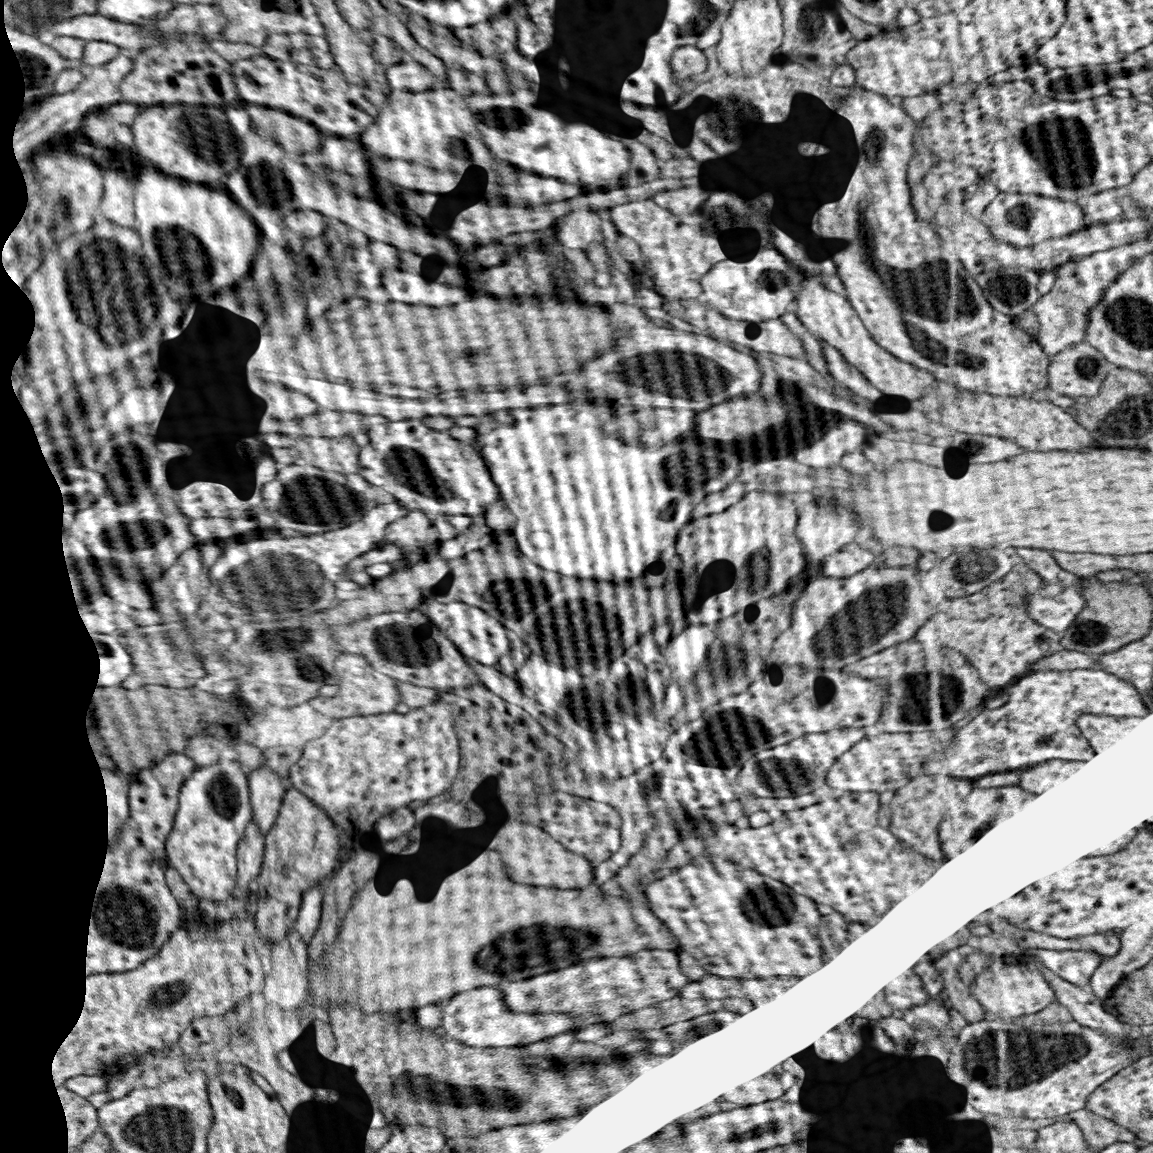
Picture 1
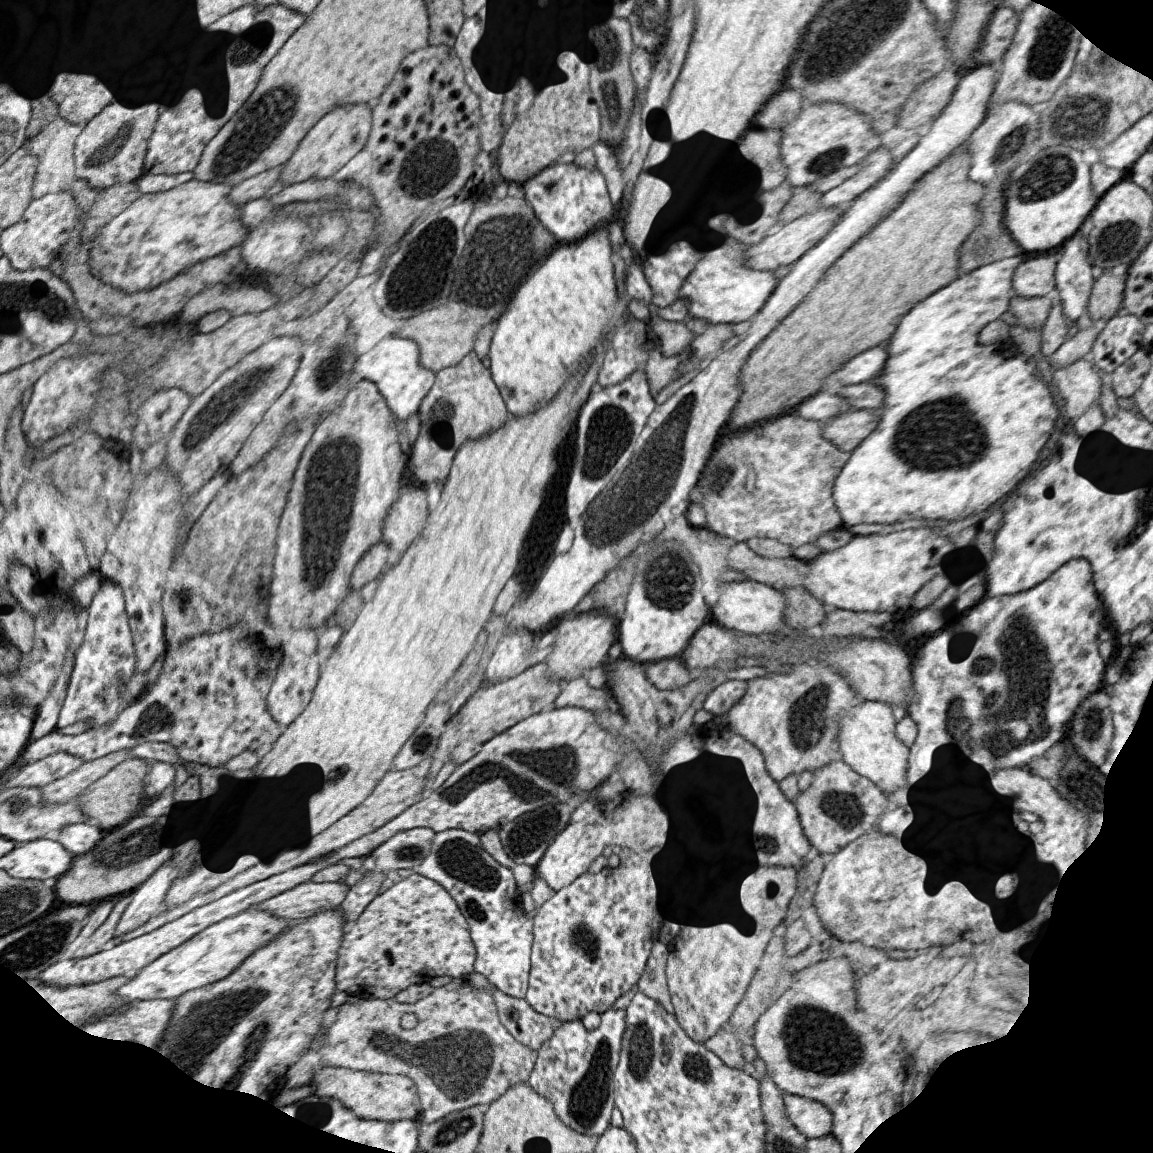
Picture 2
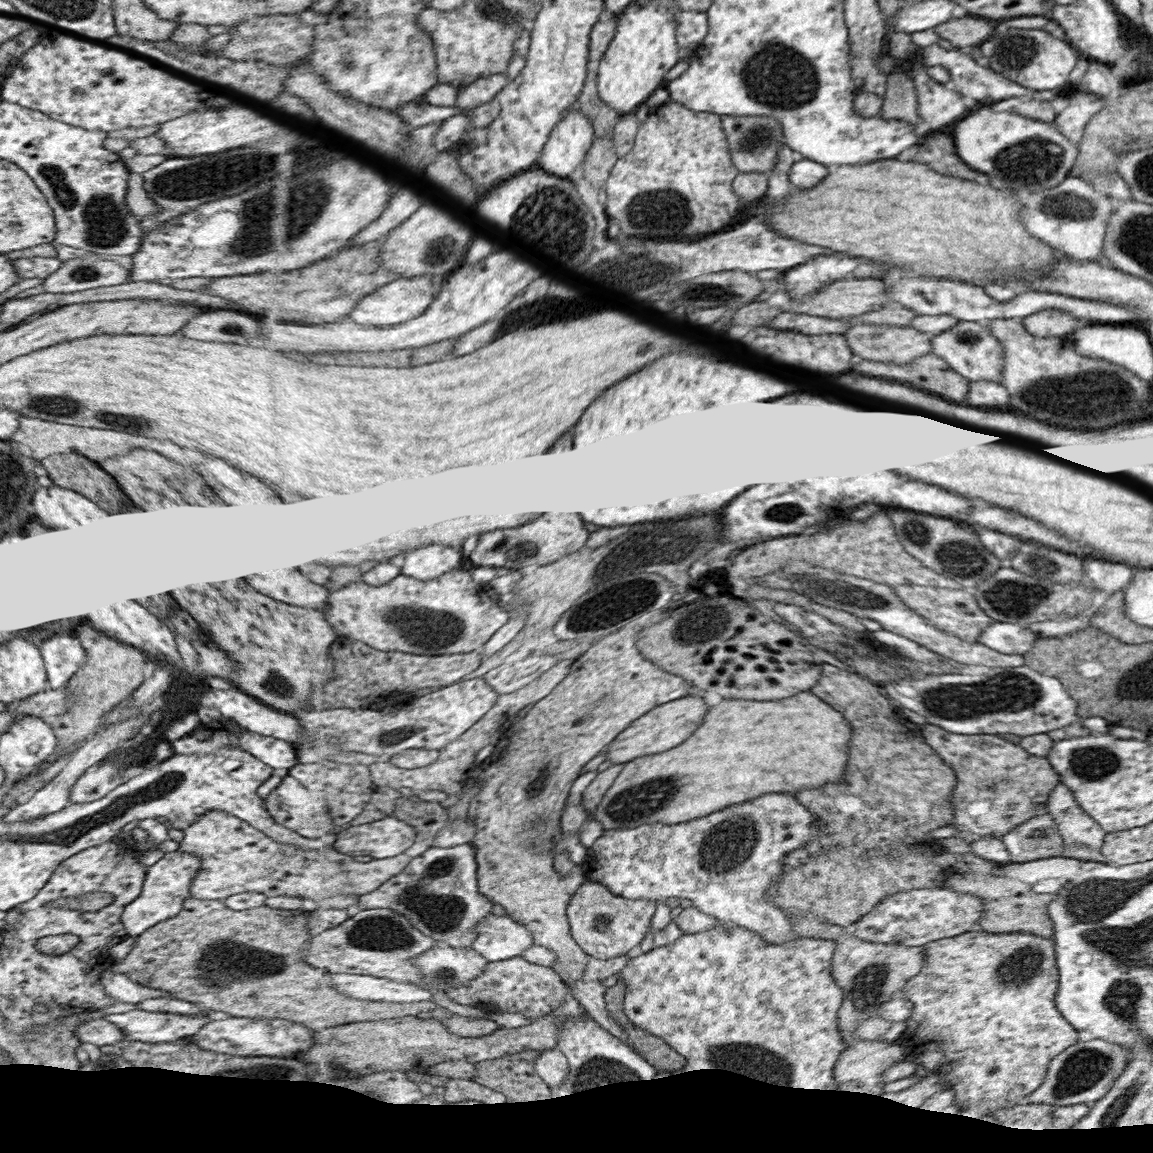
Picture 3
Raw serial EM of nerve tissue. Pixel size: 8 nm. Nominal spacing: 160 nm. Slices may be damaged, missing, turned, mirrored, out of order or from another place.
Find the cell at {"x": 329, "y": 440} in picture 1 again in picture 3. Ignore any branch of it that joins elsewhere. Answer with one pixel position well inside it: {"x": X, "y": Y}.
{"x": 882, "y": 343}

